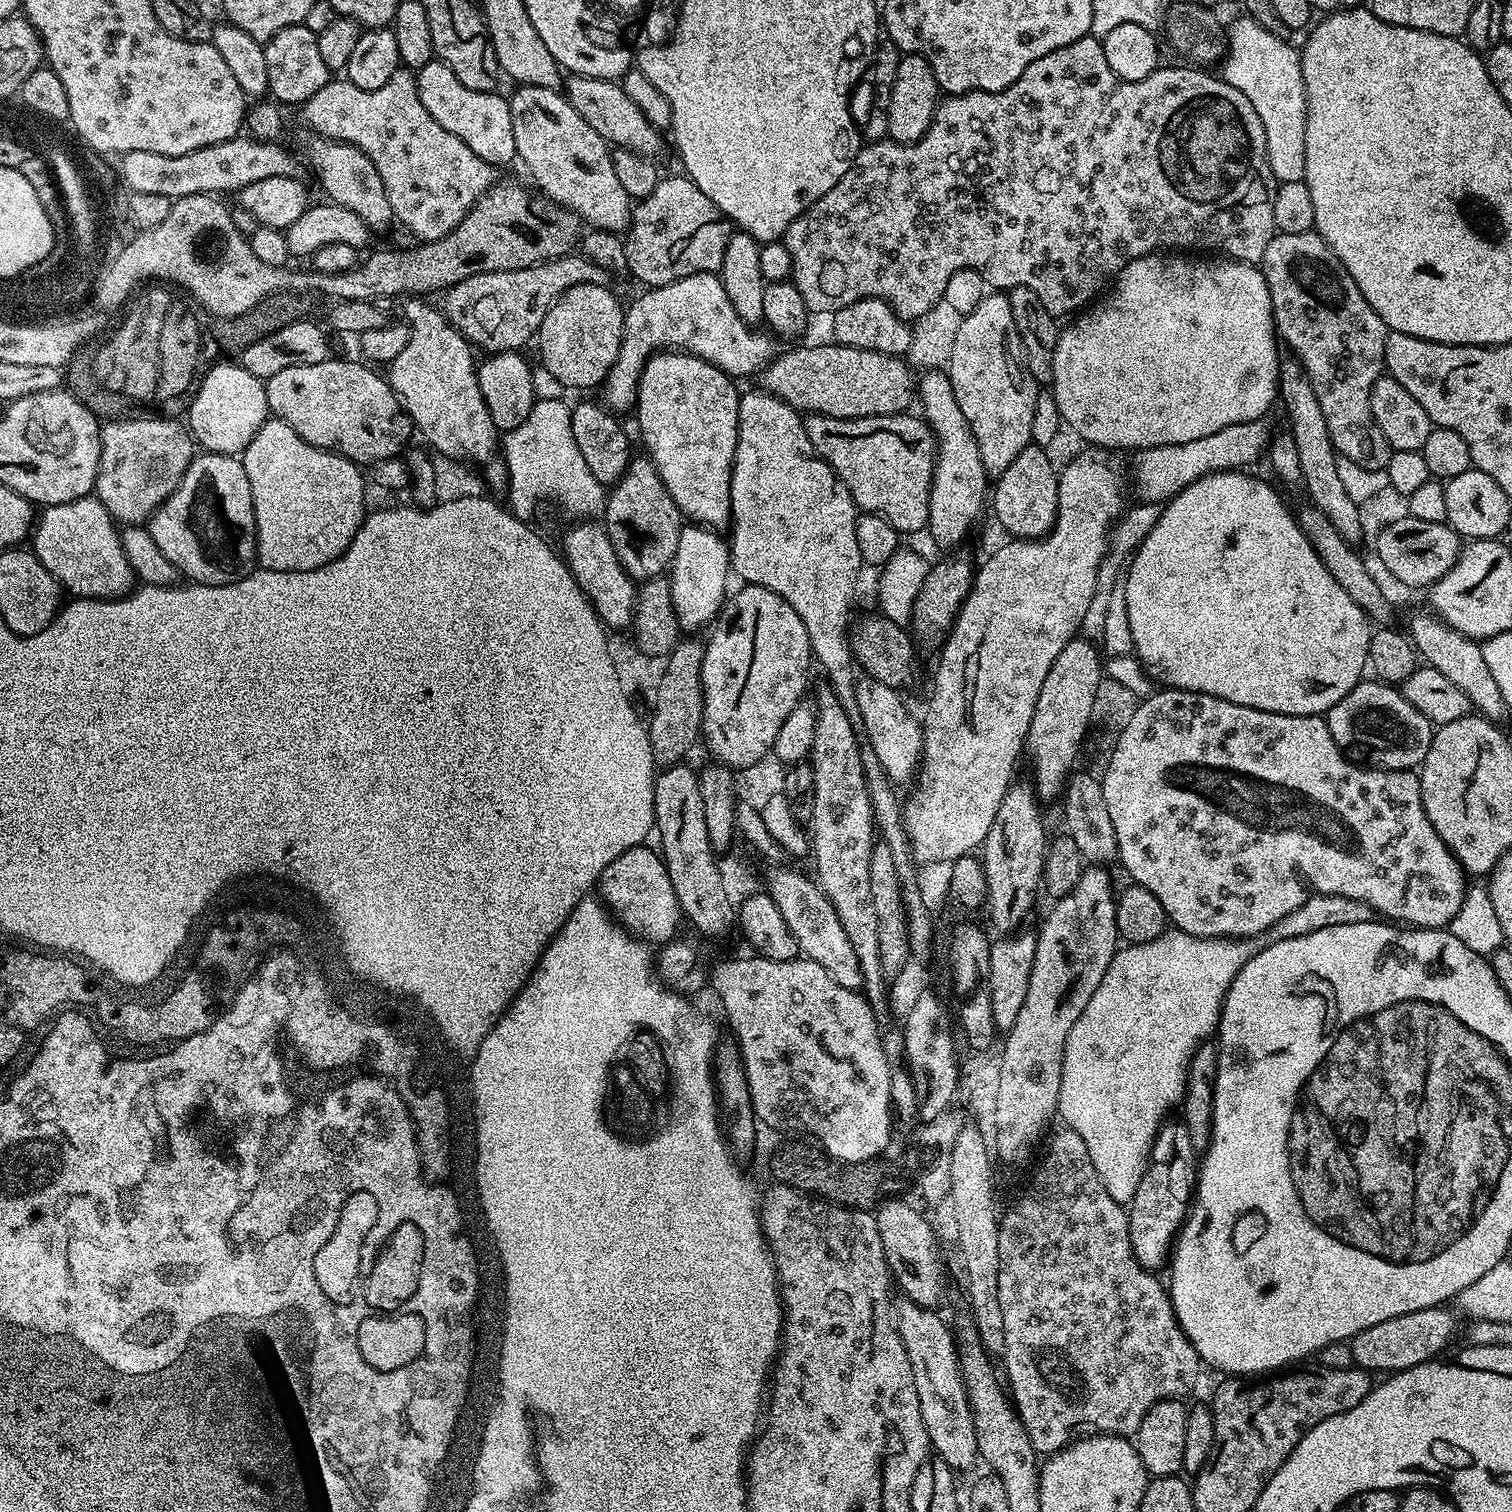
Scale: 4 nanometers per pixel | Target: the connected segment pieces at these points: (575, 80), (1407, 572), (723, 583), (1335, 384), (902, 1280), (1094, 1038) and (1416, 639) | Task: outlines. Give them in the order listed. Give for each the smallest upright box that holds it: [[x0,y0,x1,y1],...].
[[562,74,661,157],[1374,516,1462,588],[670,522,730,629],[1262,230,1393,470],[875,1198,944,1309],[1059,930,1258,1206],[1407,612,1510,722]]

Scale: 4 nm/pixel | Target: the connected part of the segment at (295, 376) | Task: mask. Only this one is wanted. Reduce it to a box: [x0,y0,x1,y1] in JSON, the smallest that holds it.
[264,358,414,466]

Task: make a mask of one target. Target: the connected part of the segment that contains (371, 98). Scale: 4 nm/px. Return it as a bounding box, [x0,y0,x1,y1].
[302,70,497,242]

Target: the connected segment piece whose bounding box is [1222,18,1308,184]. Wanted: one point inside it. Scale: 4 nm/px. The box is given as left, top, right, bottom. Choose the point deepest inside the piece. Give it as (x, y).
(1265, 67)

